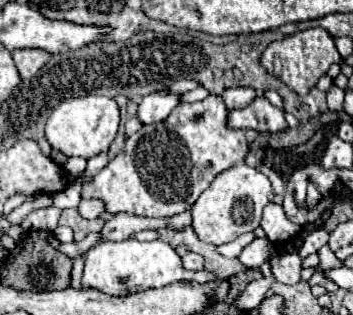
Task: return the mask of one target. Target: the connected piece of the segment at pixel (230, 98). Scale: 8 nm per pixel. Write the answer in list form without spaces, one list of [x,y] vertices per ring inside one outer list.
[[[229,88],[229,90],[225,90],[223,100],[229,110],[245,108],[255,100],[255,90],[253,88]]]

